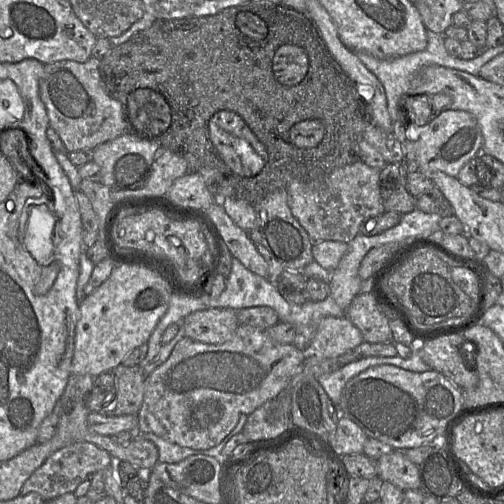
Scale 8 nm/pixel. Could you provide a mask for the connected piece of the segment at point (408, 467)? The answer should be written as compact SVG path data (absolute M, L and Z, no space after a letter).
M393 450L377 460L377 475L403 491L418 490L421 480L418 465L411 462L403 451Z

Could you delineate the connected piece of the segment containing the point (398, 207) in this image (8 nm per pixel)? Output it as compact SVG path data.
M405 162L387 163L379 173L379 188L384 211L401 215L416 209L417 197L407 190L407 173L411 167Z

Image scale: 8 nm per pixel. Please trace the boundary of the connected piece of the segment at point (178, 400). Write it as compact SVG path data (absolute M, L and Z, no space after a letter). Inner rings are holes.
M239 325L233 338L222 344L204 344L185 336L167 361L146 376L144 399L137 414L138 426L142 433L153 433L182 447L215 447L236 427L240 415L251 414L287 389L304 360L303 350L294 344L277 343L269 337L267 330L253 326Z

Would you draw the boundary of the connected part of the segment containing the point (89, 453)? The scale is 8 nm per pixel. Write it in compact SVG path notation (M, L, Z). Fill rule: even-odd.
M90 442L71 444L54 452L35 470L24 483L20 495L36 492L44 501L55 499L63 494L74 492L81 482L97 471L106 470L113 461L113 457L106 450Z

